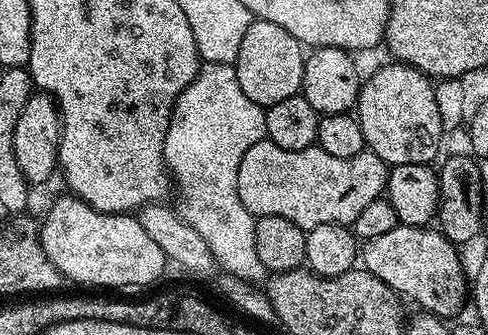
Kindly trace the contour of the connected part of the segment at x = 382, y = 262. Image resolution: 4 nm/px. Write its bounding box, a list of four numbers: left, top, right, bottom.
[359,224,467,318]

